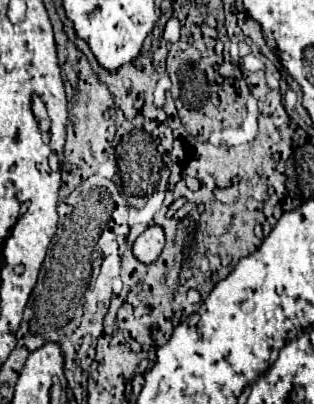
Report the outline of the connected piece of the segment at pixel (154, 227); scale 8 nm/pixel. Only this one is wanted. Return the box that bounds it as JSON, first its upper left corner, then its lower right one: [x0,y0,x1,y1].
[133,224,165,264]

